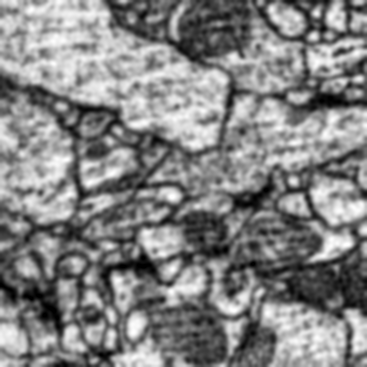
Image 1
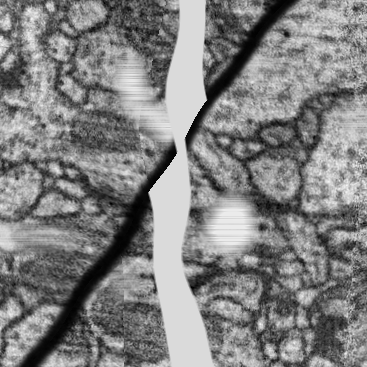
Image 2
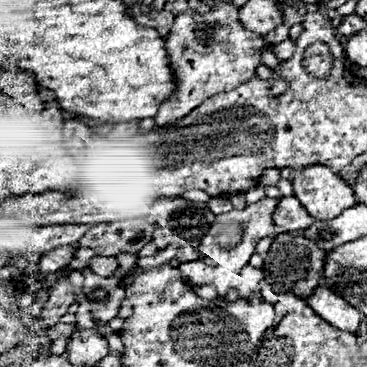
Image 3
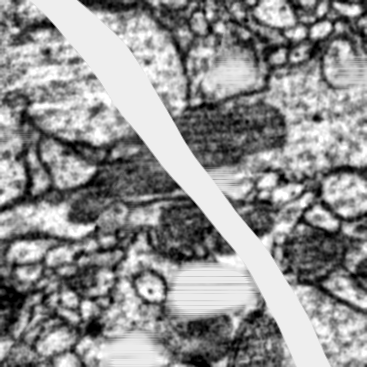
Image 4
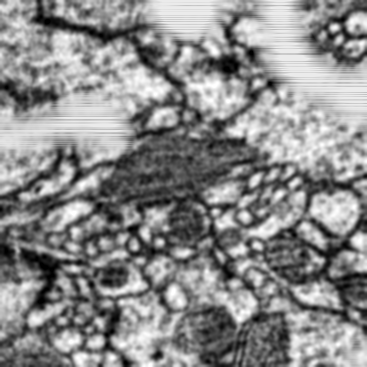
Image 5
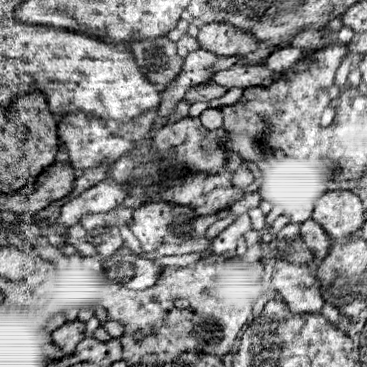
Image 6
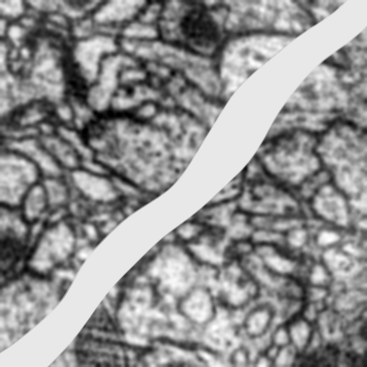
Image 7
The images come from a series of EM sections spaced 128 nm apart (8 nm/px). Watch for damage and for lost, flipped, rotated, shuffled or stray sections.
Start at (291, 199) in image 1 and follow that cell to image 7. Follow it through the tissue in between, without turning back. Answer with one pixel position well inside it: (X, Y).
(34, 203)

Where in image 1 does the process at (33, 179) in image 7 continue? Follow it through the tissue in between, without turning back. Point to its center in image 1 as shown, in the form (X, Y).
(337, 201)

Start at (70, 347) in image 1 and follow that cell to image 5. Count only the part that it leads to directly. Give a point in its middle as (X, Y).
(71, 339)

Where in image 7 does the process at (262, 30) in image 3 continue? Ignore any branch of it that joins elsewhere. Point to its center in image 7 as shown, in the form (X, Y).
(127, 5)

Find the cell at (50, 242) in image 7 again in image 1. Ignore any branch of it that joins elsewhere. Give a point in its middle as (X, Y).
(363, 336)

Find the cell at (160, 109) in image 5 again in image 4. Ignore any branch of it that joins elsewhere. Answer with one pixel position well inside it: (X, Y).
(121, 151)

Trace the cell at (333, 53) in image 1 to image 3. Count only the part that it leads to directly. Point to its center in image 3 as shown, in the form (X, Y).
(285, 49)

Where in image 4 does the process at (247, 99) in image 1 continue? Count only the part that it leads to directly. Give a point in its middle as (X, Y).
(299, 122)

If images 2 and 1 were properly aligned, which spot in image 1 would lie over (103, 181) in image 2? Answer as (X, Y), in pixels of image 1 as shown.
(258, 182)

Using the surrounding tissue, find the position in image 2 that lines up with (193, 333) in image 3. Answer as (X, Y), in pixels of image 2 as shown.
(154, 329)

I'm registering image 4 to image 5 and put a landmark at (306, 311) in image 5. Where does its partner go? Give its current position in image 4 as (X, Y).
(320, 296)

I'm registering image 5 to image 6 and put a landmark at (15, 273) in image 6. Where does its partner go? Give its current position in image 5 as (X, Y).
(5, 269)

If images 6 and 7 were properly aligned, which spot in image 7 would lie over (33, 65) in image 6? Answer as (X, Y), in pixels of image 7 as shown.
(335, 94)

